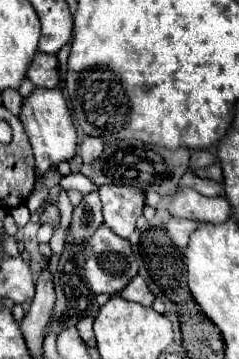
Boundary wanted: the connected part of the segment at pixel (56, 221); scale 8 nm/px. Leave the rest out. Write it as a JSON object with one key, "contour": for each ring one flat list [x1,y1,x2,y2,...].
{"contour":[[47,204,45,206,45,210,39,216,39,226,43,226,43,224,53,226,53,232,59,230,59,226,61,226,61,214,59,214,57,204]]}

